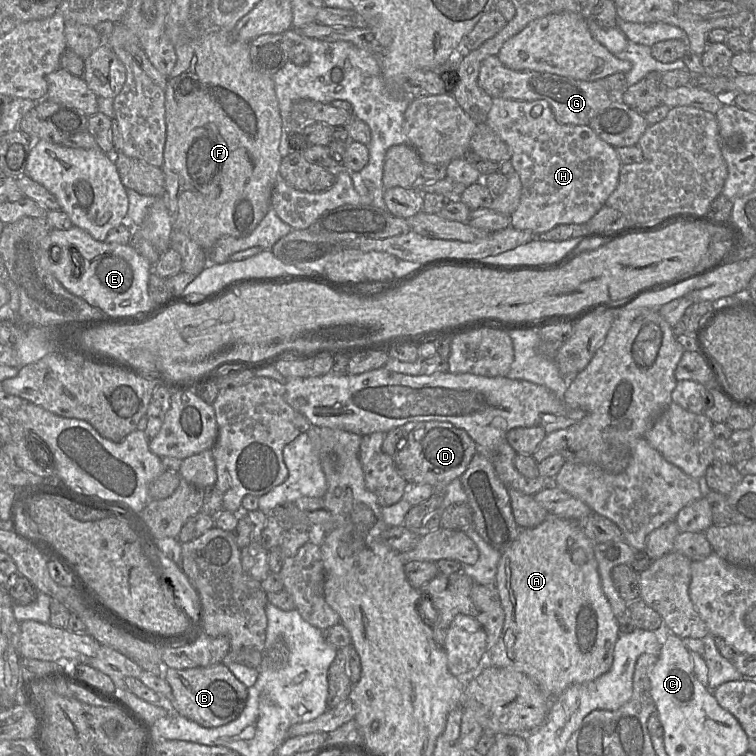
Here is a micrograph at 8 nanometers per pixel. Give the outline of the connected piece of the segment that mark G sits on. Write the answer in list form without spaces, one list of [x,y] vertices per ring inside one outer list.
[[[497,55],[488,56],[482,61],[478,84],[492,98],[545,100],[557,122],[571,125],[589,125],[591,120],[611,103],[614,96],[618,96],[611,92],[605,78],[582,81],[547,72],[516,71],[503,65]]]

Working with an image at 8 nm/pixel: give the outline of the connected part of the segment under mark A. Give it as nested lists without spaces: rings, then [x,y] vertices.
[[[548,513],[538,526],[520,531],[517,539],[501,554],[497,565],[495,587],[505,619],[497,644],[487,651],[488,663],[524,673],[549,699],[556,699],[572,685],[597,679],[613,664],[619,626],[601,588],[593,550],[595,544],[575,520]]]

